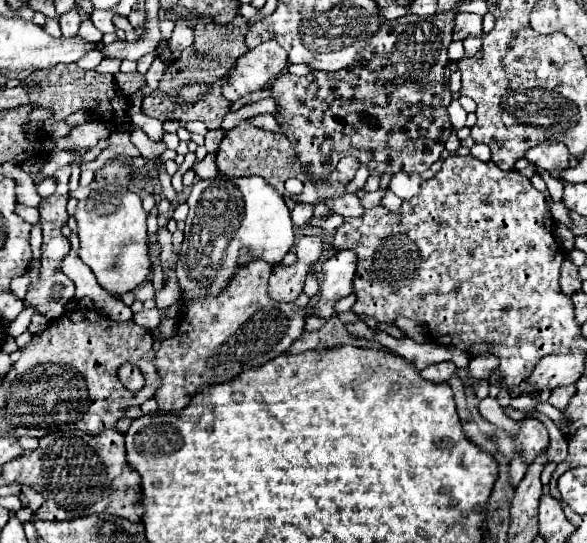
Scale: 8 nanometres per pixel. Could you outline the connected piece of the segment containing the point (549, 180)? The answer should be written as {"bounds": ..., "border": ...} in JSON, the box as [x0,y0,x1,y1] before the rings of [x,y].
{"bounds":[540,170,562,202],"border":[[[540,170],[540,174],[542,174],[542,178],[544,178],[544,182],[546,182],[546,186],[548,186],[548,192],[550,192],[550,196],[552,196],[552,200],[554,202],[562,202],[562,180],[556,180],[556,178],[552,178],[548,172],[544,172],[544,170]]]}

